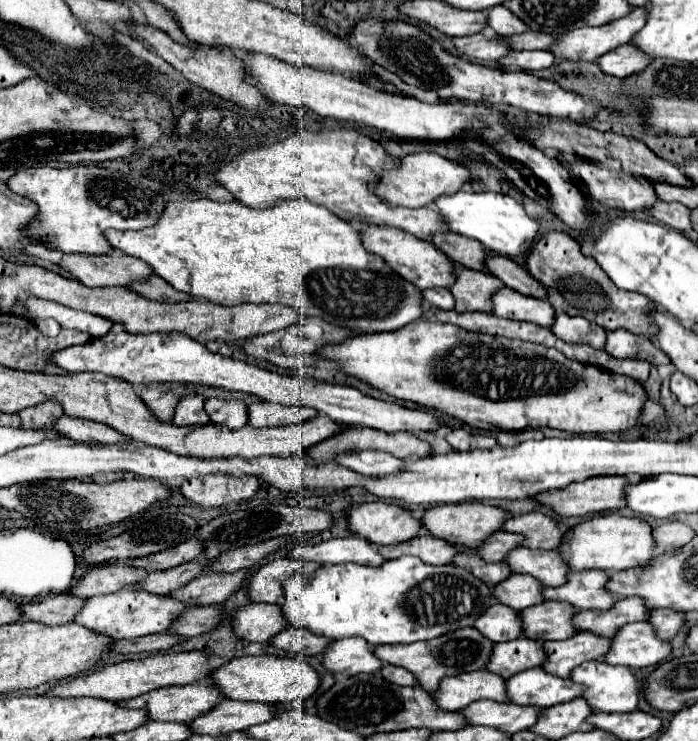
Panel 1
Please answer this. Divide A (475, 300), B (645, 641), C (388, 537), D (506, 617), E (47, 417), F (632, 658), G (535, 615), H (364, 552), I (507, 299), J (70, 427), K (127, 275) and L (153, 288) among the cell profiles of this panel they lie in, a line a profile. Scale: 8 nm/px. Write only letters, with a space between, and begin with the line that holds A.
A
B F
C
D
E
G
H
I
J
K
L

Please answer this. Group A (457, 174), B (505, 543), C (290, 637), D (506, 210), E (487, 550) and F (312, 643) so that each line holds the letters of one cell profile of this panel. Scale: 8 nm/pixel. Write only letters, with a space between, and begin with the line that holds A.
A
B E
C F
D

